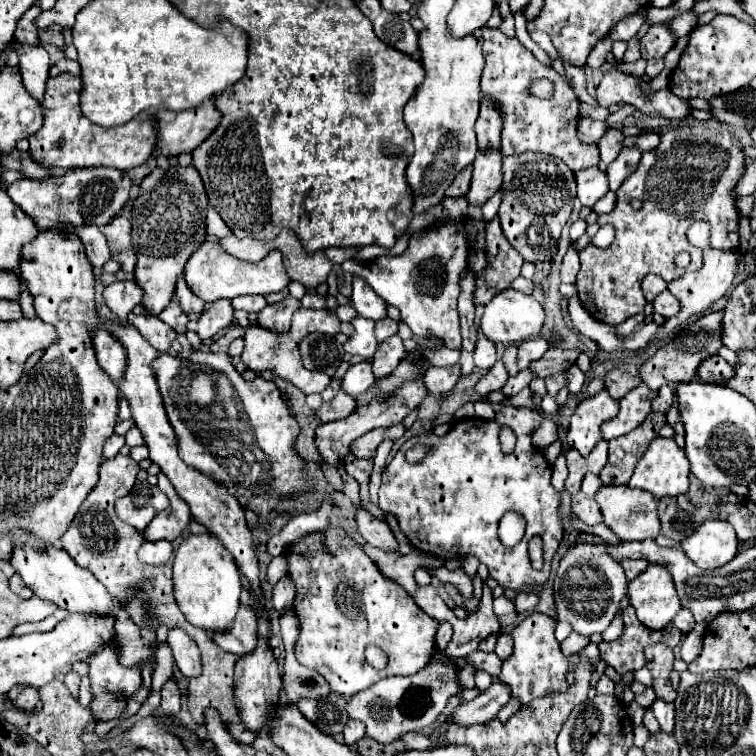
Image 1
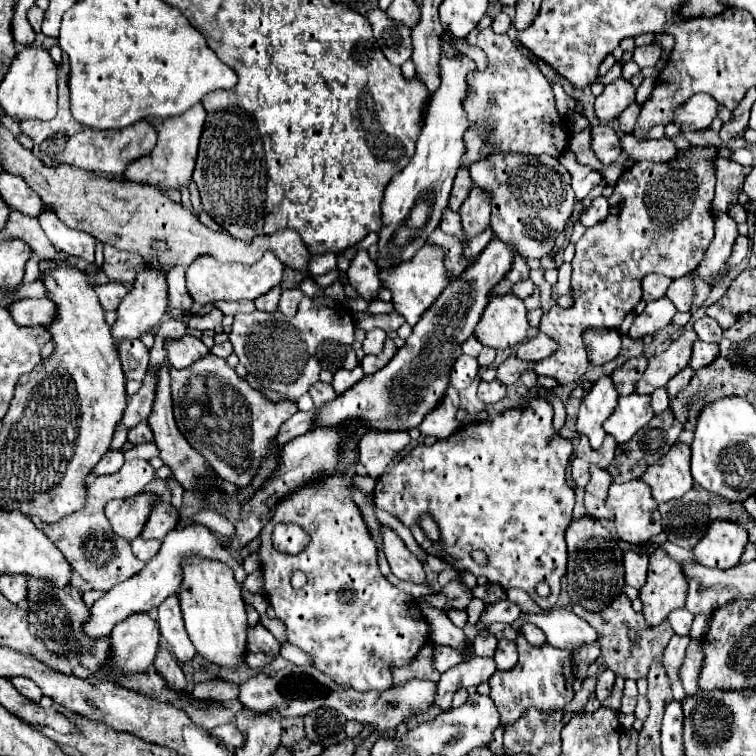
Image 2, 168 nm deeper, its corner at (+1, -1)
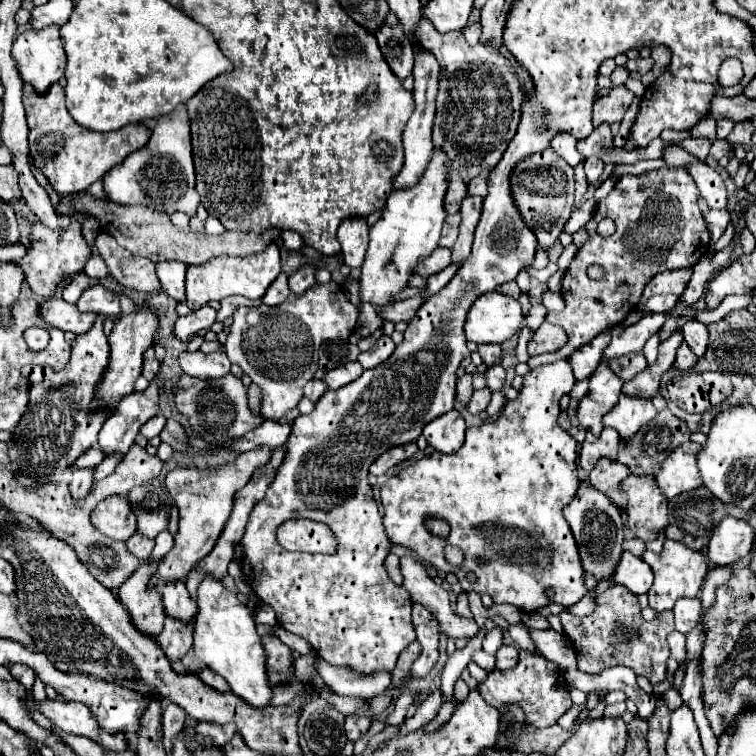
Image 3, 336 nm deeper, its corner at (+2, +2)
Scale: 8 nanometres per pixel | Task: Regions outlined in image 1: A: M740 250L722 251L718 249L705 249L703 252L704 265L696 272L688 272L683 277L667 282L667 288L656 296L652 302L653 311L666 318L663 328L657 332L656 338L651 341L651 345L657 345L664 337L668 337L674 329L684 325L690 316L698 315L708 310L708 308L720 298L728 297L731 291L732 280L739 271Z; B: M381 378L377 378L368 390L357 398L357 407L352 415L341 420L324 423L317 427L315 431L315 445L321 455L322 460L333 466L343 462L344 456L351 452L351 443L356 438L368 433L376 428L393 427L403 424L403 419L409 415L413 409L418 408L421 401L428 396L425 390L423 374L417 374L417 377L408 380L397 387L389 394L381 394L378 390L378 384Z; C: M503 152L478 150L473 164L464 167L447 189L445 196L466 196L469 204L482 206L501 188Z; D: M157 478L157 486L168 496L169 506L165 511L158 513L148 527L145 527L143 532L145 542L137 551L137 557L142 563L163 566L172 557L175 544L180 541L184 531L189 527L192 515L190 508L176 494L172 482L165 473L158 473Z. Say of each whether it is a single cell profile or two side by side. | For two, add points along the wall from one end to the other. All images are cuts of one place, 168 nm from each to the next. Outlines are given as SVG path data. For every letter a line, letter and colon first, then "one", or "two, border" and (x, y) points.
A: two, border (666, 288), (676, 297), (680, 304), (679, 310), (667, 319)
B: one
C: two, border (473, 164), (470, 183), (465, 195)
D: two, border (145, 540), (165, 539), (174, 544)

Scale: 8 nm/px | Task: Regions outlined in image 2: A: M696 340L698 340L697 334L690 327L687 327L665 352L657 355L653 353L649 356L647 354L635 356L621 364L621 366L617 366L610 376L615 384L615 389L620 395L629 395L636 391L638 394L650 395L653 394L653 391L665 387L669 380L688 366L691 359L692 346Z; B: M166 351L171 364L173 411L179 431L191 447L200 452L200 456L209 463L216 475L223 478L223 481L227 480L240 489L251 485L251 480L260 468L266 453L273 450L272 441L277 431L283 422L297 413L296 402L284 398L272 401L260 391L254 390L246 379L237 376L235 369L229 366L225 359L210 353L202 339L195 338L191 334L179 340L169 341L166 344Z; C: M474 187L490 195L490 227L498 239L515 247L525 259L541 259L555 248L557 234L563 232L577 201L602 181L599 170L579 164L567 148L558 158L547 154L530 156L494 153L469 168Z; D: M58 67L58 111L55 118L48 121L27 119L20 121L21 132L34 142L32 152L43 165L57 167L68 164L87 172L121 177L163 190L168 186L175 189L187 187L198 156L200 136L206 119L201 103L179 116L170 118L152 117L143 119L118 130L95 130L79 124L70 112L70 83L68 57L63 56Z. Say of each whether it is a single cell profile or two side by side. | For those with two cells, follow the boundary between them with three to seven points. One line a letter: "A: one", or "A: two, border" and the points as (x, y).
A: two, border (648, 356), (646, 367), (634, 385), (636, 390)
B: two, border (210, 353), (183, 369), (171, 367)
C: two, border (558, 158), (558, 161), (571, 177), (570, 183), (576, 201)
D: two, border (149, 120), (157, 134), (154, 146), (146, 155), (134, 159), (126, 167), (121, 177)

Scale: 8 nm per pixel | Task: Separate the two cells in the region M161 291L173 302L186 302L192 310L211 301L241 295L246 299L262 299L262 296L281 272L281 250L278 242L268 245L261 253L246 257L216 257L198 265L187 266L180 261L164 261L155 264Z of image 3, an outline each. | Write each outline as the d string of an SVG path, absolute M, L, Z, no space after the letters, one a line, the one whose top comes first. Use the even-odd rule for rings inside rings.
M278 242L268 245L261 253L246 257L216 257L198 265L187 266L185 274L186 305L192 310L211 301L241 295L246 299L262 299L262 296L281 272L281 250Z
M164 261L155 264L161 291L173 302L186 301L185 274L187 265L180 261Z

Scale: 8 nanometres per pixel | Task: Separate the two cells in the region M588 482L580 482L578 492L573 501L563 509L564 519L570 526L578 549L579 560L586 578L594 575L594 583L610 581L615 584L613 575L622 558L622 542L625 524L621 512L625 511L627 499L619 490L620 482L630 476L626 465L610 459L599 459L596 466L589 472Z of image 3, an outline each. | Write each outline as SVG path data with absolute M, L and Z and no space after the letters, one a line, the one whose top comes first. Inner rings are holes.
M602 458L596 462L596 466L592 472L589 472L589 475L588 484L591 488L606 495L620 512L625 511L627 499L619 490L619 486L623 479L630 476L626 465L617 460L610 461L610 459Z
M580 482L576 496L569 505L564 507L563 515L575 539L579 560L586 578L594 575L594 583L610 581L610 584L615 584L614 571L617 570L622 552L625 551L622 549L622 542L625 540L625 524L621 519L619 509L615 508L606 495L591 488L588 482Z

